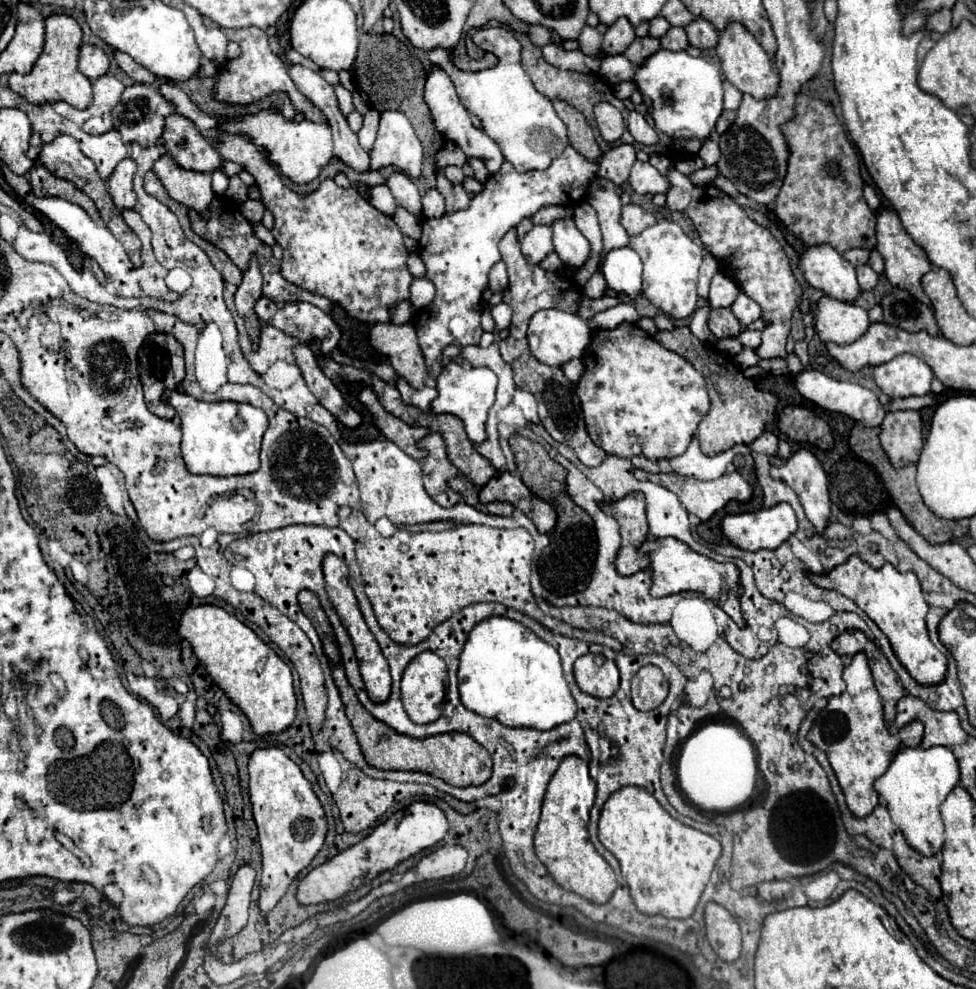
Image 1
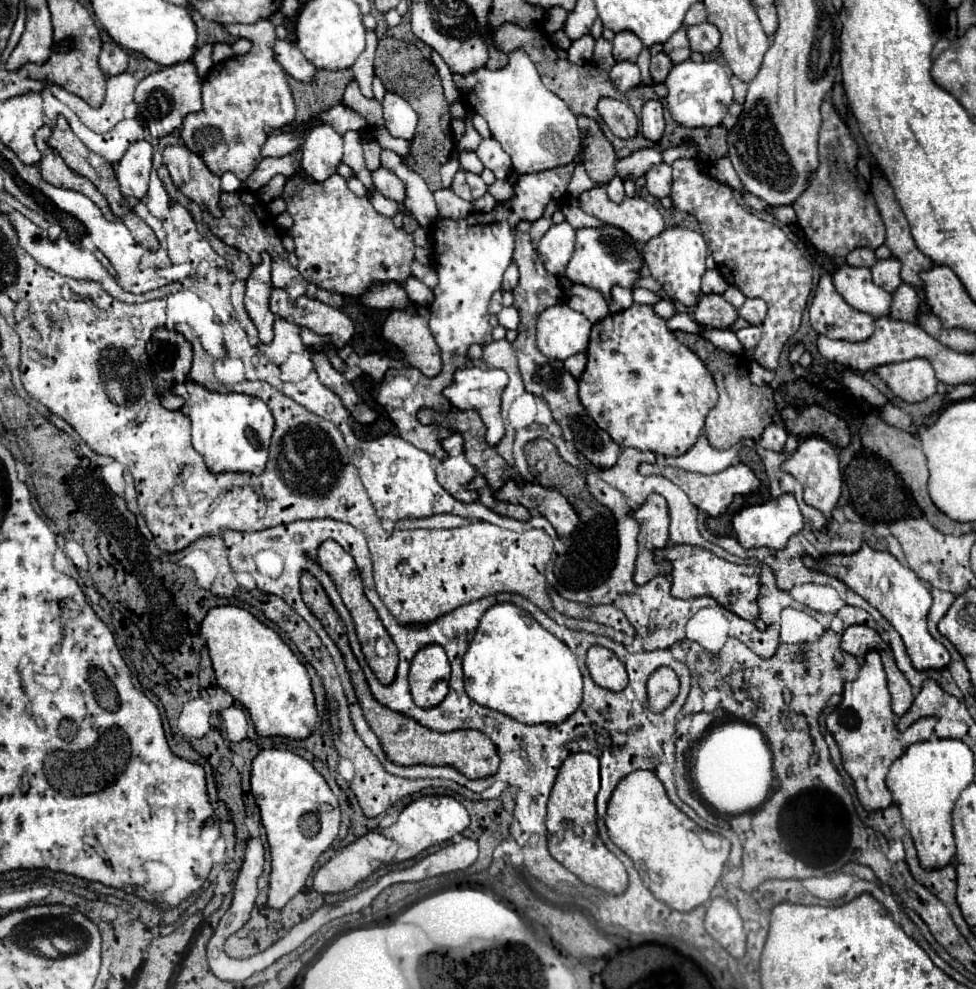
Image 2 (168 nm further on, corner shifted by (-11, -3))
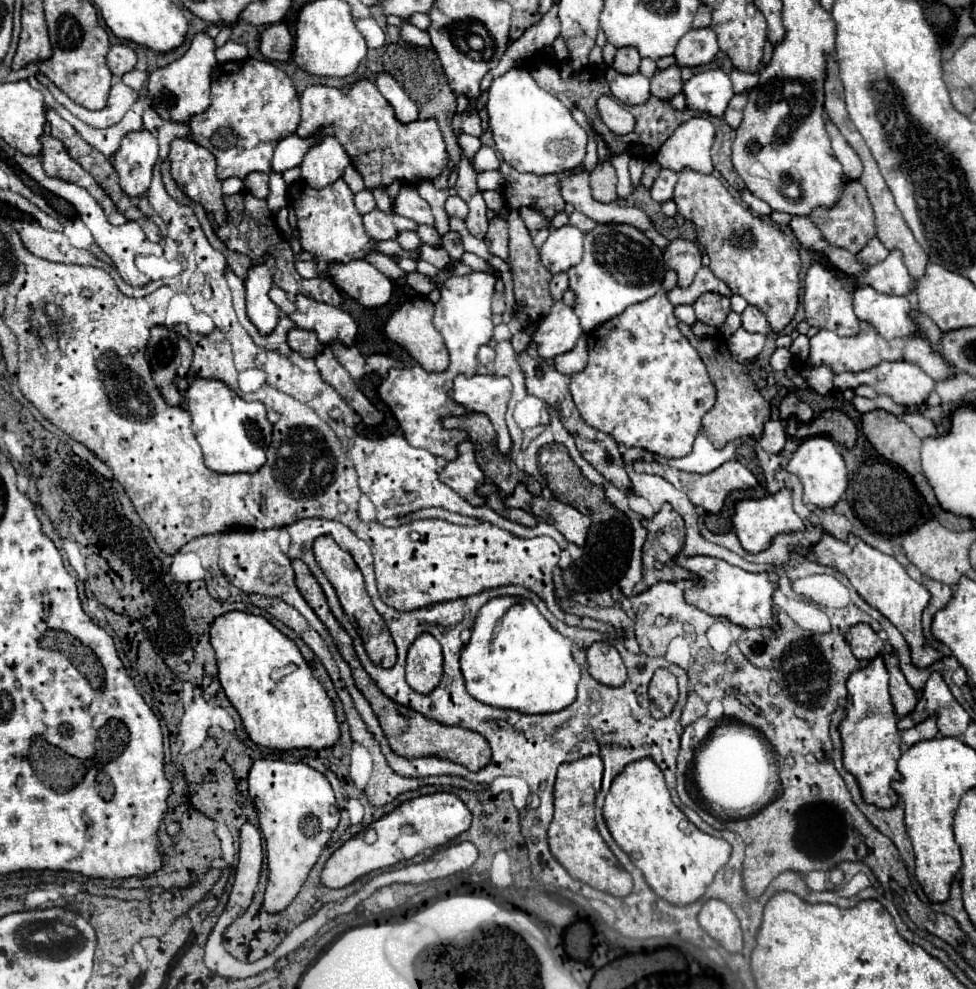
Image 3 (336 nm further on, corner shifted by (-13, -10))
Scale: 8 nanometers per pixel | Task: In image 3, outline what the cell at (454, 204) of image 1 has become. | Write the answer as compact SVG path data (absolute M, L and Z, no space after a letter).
M462 158L460 160L460 166L458 166L458 182L456 182L456 192L462 200L470 200L476 192L478 192L478 184L476 184L476 174L474 174L474 168L470 164L468 158Z

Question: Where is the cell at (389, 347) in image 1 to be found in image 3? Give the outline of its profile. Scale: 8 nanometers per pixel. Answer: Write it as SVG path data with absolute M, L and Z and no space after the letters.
M418 296L412 298L408 302L404 302L386 322L386 334L390 340L394 340L396 344L400 344L402 348L406 348L410 352L410 356L428 372L444 372L450 364L448 358L448 350L444 346L444 340L440 336L440 332L432 326L432 316L434 316L434 304L426 298L426 296Z

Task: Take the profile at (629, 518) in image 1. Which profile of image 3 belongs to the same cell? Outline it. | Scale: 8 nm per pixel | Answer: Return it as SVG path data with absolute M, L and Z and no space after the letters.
M664 504L654 518L644 520L644 526L648 528L648 540L644 544L644 578L634 588L634 594L642 594L662 580L676 582L676 576L670 576L664 570L668 570L666 566L672 564L684 546L686 526L682 518L678 526L678 518L680 514L670 504Z

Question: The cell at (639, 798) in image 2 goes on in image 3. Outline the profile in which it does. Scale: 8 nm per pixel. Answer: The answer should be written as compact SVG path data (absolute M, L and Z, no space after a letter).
M652 758L630 762L614 778L604 800L604 818L612 838L642 870L648 886L674 906L696 902L714 880L714 874L726 866L732 852L726 840L704 834L674 806L664 774Z

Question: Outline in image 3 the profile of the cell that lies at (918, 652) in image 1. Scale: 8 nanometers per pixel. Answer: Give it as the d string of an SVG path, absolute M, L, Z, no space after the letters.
M824 532L820 542L808 548L808 556L820 564L832 566L836 570L840 570L842 574L848 576L848 580L852 582L854 590L876 610L880 610L898 630L900 634L906 638L910 650L912 650L912 662L916 666L920 666L920 658L924 654L924 634L922 634L922 624L920 624L920 616L922 610L926 608L928 600L930 600L930 592L916 580L912 580L908 576L908 572L896 562L894 556L888 556L872 546L868 546L862 538L848 534L848 540L838 540L832 534Z

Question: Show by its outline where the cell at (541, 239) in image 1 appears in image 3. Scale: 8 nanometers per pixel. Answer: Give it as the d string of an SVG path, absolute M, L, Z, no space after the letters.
M562 226L550 230L548 240L540 248L540 258L542 264L552 272L564 272L576 266L582 260L582 242L584 242L584 232L578 230L576 226Z

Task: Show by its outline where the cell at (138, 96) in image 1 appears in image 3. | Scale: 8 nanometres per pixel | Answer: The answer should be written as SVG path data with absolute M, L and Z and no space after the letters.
M198 32L192 38L190 48L182 58L174 60L164 68L156 68L150 74L150 80L148 80L150 106L154 106L162 118L188 122L194 114L200 114L210 106L210 74L216 66L214 50L216 50L214 40L206 32Z

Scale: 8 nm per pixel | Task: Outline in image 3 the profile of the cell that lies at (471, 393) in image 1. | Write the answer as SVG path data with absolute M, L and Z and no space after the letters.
M464 374L454 378L452 400L474 412L484 412L490 416L494 430L498 432L498 450L508 454L512 448L512 438L506 428L506 404L510 400L512 382L500 376L480 376L474 374L466 378Z

